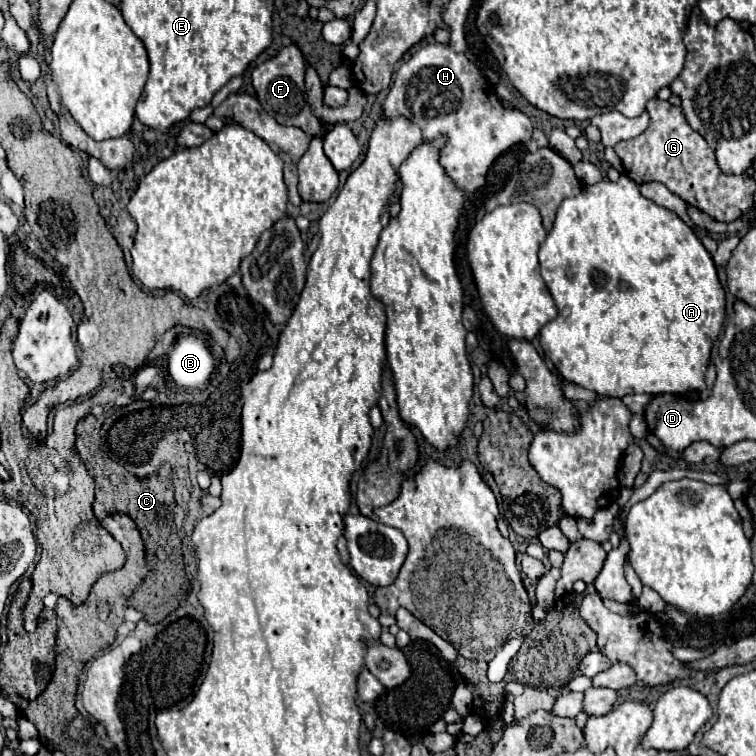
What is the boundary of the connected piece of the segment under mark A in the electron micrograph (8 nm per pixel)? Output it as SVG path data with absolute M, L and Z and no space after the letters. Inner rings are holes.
M620 175L620 179L616 183L604 179L602 183L586 185L580 191L580 195L564 199L564 203L558 207L552 231L548 233L546 241L540 245L540 267L542 267L542 277L550 289L550 295L556 301L558 319L552 323L546 323L540 329L538 338L544 355L552 363L556 361L554 365L568 381L572 381L580 387L586 387L590 391L596 391L598 395L618 397L618 399L632 395L632 393L682 395L686 391L706 389L704 373L706 373L706 367L710 361L712 343L718 339L722 325L724 325L724 289L718 281L716 265L714 265L710 253L700 243L700 239L694 235L694 231L674 211L656 205L652 199L642 197L638 185L632 179L628 179L626 175Z

